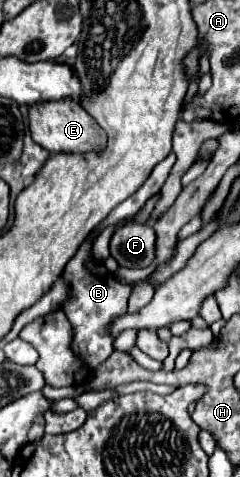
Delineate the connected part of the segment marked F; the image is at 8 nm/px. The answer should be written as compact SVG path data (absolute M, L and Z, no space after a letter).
M126 223L112 235L110 253L120 267L146 269L156 257L156 233L150 225Z

